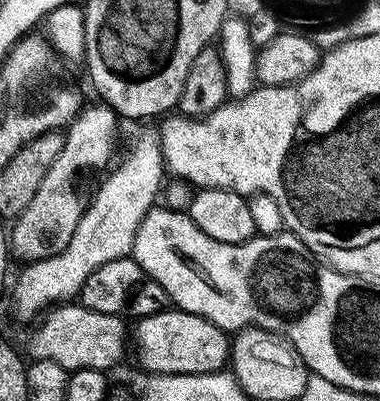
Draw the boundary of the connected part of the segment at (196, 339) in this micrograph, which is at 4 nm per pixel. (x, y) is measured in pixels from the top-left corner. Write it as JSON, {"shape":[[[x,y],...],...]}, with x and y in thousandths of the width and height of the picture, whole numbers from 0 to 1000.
{"shape":[[[439,771],[421,781],[400,781],[389,791],[361,798],[347,815],[347,875],[363,883],[363,905],[397,938],[432,933],[553,933],[587,923],[611,895],[611,845],[592,825],[582,825],[558,800],[492,776]]]}

